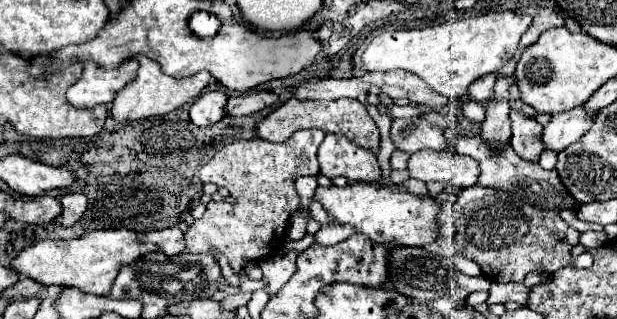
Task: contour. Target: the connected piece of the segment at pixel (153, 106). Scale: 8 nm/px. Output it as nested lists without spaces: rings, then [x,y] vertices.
[[[136,55],[136,59],[140,63],[140,67],[136,71],[136,79],[116,95],[116,99],[112,103],[112,109],[110,109],[110,113],[116,121],[134,121],[134,119],[144,119],[144,117],[152,117],[152,115],[170,113],[170,111],[182,107],[184,103],[196,99],[212,79],[210,73],[196,73],[192,77],[176,79],[176,77],[170,77],[170,75],[164,75],[160,65],[152,59],[148,59],[146,55]]]

